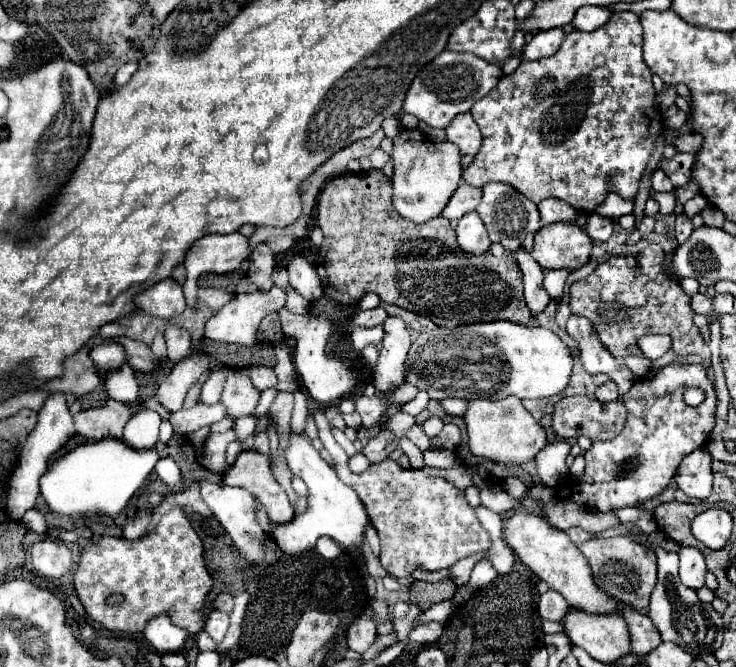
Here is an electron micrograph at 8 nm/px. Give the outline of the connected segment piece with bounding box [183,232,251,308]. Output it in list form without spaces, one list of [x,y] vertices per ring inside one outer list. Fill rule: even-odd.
[[[239,232],[211,234],[197,240],[185,258],[187,282],[183,286],[183,292],[189,308],[197,306],[197,278],[201,274],[207,272],[229,274],[237,270],[239,264],[249,256],[251,256],[249,238]]]

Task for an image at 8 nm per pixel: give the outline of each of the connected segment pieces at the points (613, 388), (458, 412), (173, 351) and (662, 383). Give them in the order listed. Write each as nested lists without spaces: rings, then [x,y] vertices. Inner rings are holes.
[[[607,380],[605,384],[601,384],[597,390],[595,390],[595,398],[599,402],[611,402],[611,400],[619,400],[619,394],[617,394],[617,384],[613,380]]]
[[[447,398],[441,402],[443,410],[447,414],[453,414],[453,416],[463,416],[467,412],[467,406],[469,406],[469,400],[459,400],[459,398]]]
[[[167,324],[165,342],[167,342],[167,356],[171,362],[179,362],[191,354],[191,336],[185,328],[177,324]]]
[[[673,362],[653,372],[653,378],[635,380],[627,396],[623,396],[627,408],[627,422],[615,440],[595,442],[585,452],[585,474],[573,482],[569,480],[559,488],[561,498],[569,498],[583,506],[585,510],[611,512],[613,508],[635,506],[661,494],[673,480],[679,462],[701,448],[711,430],[715,428],[717,396],[715,386],[707,376],[703,364]],[[689,386],[705,390],[705,402],[691,408],[683,400],[683,392]]]

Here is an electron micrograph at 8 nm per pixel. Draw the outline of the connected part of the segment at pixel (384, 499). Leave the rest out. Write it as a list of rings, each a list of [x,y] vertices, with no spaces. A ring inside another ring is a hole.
[[[315,410],[313,418],[317,422],[323,446],[331,452],[335,460],[337,476],[357,492],[369,512],[371,524],[379,532],[383,568],[391,576],[405,578],[415,568],[451,568],[457,560],[487,550],[491,546],[491,538],[477,520],[475,510],[469,506],[463,490],[455,488],[441,476],[431,476],[413,468],[405,470],[391,458],[379,464],[371,464],[361,474],[353,474],[347,468],[347,454],[335,442],[329,420],[325,418],[323,410]]]

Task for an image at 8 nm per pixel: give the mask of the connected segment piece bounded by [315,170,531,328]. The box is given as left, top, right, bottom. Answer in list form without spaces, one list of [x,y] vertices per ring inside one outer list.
[[[381,170],[329,180],[317,202],[317,224],[323,230],[325,240],[319,248],[315,268],[325,294],[341,304],[353,306],[363,294],[373,292],[387,304],[427,316],[437,326],[447,328],[493,320],[509,320],[527,326],[531,320],[531,312],[523,300],[523,274],[515,256],[505,254],[495,258],[491,252],[487,252],[487,256],[463,256],[455,244],[455,230],[443,216],[425,224],[405,220],[391,204],[391,184]]]

